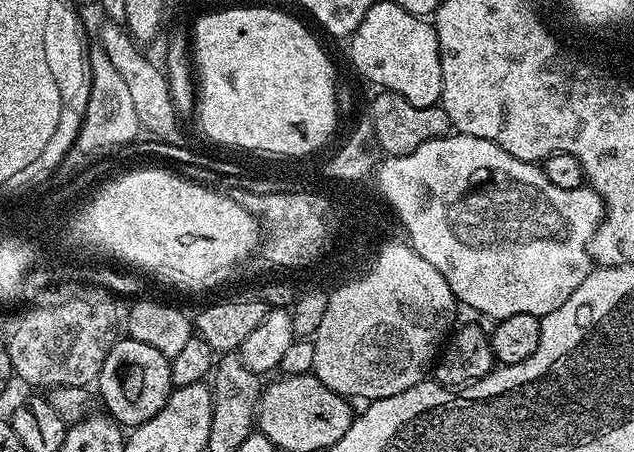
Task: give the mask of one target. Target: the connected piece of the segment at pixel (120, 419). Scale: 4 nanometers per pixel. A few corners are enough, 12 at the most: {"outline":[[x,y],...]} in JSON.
{"outline":[[119,339],[97,378],[120,426],[153,419],[173,388],[168,357]]}

